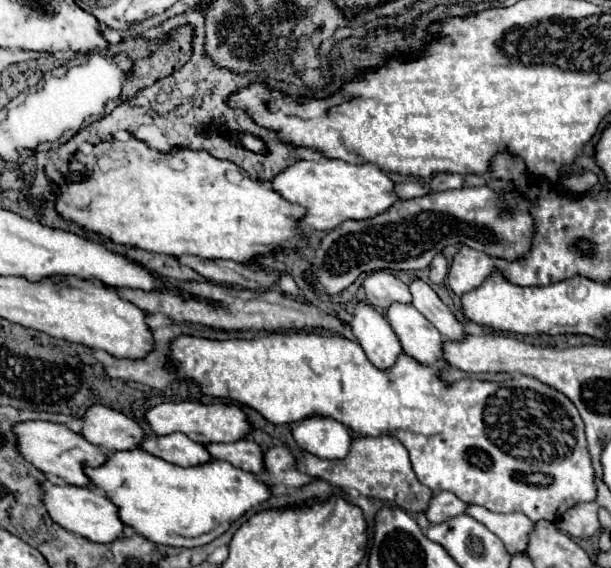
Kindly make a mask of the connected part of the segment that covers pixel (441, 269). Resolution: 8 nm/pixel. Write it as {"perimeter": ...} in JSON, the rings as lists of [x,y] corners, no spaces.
{"perimeter":[[[438,253],[436,257],[434,257],[434,261],[432,261],[432,265],[430,265],[430,283],[436,283],[436,285],[440,285],[442,281],[444,281],[444,277],[446,277],[446,273],[448,273],[448,263],[446,263],[446,259],[442,257],[442,253]]]}

